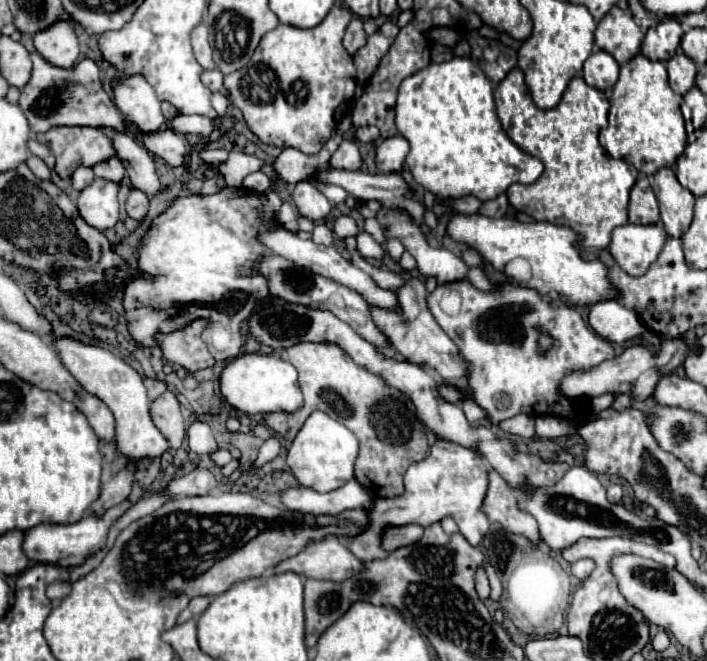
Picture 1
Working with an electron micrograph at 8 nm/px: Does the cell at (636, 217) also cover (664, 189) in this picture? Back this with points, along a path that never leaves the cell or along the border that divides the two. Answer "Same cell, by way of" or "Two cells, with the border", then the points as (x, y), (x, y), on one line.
Two cells, with the border (650, 178), (654, 194), (656, 195), (659, 204), (661, 222)

